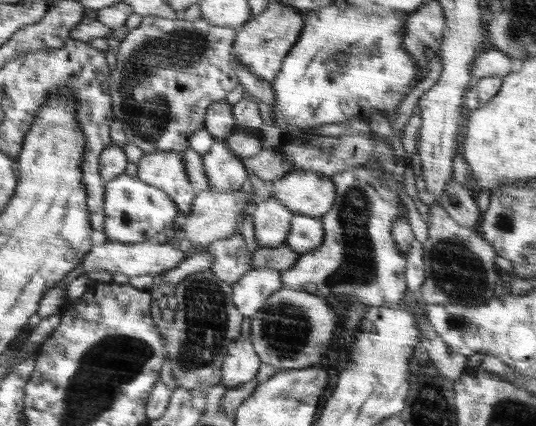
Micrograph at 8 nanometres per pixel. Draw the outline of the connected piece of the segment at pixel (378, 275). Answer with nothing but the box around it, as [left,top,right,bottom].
[280,165,408,307]

